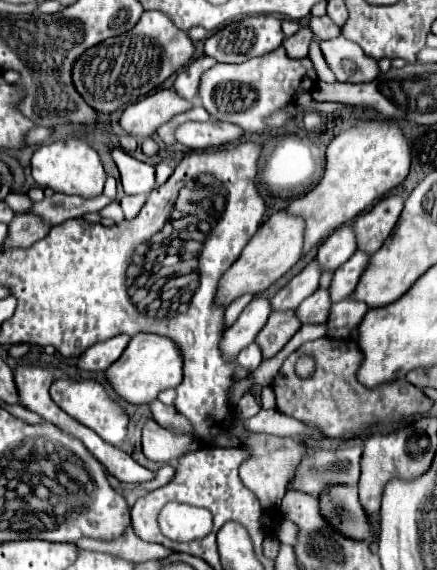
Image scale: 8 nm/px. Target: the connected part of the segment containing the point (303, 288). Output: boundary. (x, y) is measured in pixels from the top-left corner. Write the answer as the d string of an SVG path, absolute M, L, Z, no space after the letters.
M313 260L271 298L273 310L295 310L307 296L311 296L319 288L319 276L321 268Z

